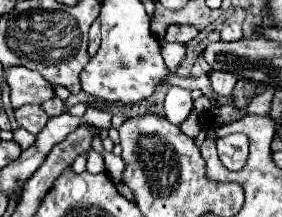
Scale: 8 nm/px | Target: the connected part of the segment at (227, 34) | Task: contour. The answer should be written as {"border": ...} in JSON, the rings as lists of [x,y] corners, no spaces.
{"border":[[[228,24],[222,28],[222,40],[224,42],[236,42],[242,38],[242,26],[240,24]]]}

